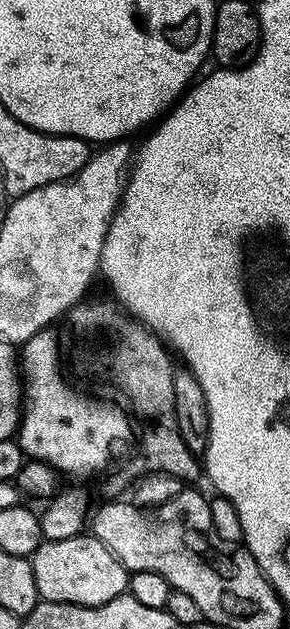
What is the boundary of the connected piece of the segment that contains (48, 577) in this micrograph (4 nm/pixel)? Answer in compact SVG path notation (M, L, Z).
M80 532L65 540L44 540L30 557L33 580L37 580L37 592L44 602L68 602L74 606L100 606L124 593L129 586L129 572L113 556L113 552L100 538Z

